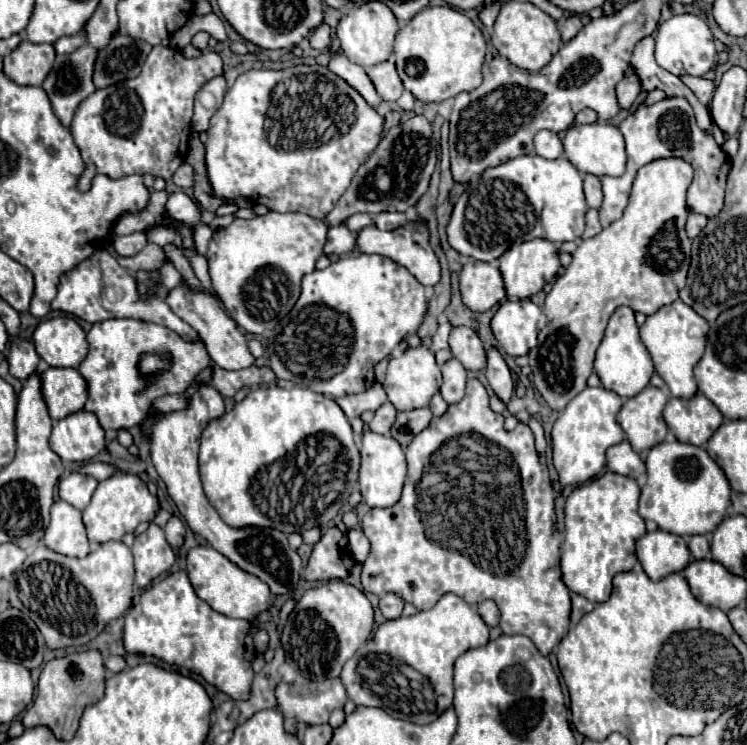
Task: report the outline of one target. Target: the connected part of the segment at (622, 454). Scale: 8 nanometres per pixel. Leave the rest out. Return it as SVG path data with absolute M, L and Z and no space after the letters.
M629 442L615 444L607 450L607 468L615 474L623 474L629 478L639 478L645 474L645 464L637 452L633 452Z

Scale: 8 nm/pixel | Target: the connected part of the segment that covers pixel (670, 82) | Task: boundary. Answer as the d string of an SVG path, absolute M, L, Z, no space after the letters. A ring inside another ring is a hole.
M651 36L639 40L639 44L633 48L633 54L631 54L631 66L635 68L635 74L639 76L641 80L641 88L645 92L651 92L651 90L663 90L667 96L679 96L679 98L685 98L693 110L695 110L695 116L701 118L701 130L705 130L707 134L711 134L711 114L707 110L707 106L703 106L695 94L673 74L669 74L667 70L659 68L655 64L655 58L653 58L653 50L655 50L655 40Z

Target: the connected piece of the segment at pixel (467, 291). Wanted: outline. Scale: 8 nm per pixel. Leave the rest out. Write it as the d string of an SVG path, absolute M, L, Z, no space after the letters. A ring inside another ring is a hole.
M469 260L459 278L463 304L473 312L487 312L505 298L501 272L487 262Z

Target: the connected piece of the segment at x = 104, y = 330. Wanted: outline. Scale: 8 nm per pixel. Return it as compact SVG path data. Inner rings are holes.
M103 320L91 326L87 332L89 354L79 364L79 374L87 380L89 400L87 412L99 418L103 430L121 430L137 426L145 420L151 402L165 394L183 394L193 378L207 366L211 366L209 352L201 340L187 344L177 332L165 326L143 322L143 320ZM147 352L167 352L171 356L171 368L157 372L155 376L143 376L139 372L139 360Z

